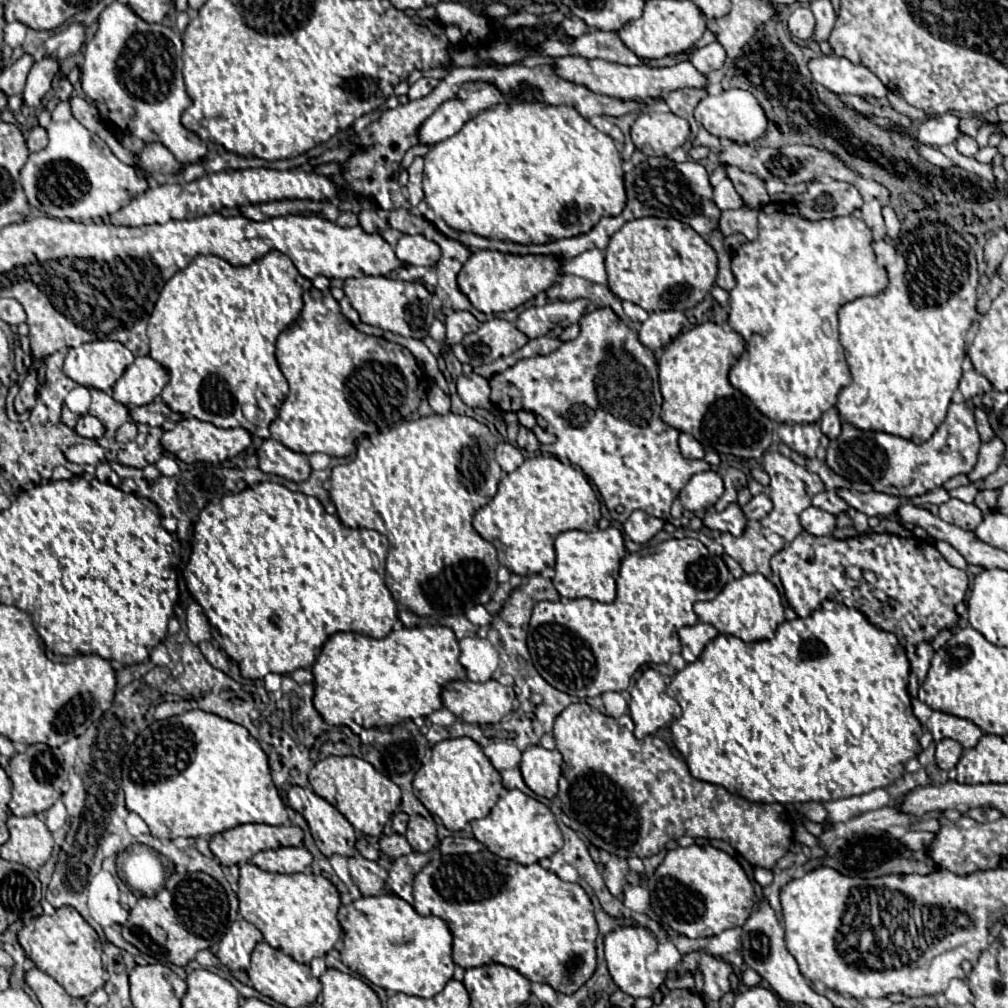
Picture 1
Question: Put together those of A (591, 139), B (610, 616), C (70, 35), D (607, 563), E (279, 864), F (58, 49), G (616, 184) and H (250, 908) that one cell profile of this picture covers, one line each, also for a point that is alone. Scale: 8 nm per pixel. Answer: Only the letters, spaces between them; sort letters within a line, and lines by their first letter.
A G
B
C F
D
E
H

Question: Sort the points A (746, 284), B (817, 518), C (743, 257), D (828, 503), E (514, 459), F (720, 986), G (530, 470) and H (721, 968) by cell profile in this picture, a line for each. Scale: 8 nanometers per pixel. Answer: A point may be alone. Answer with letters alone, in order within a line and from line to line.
A C
B
D
E
F H
G

